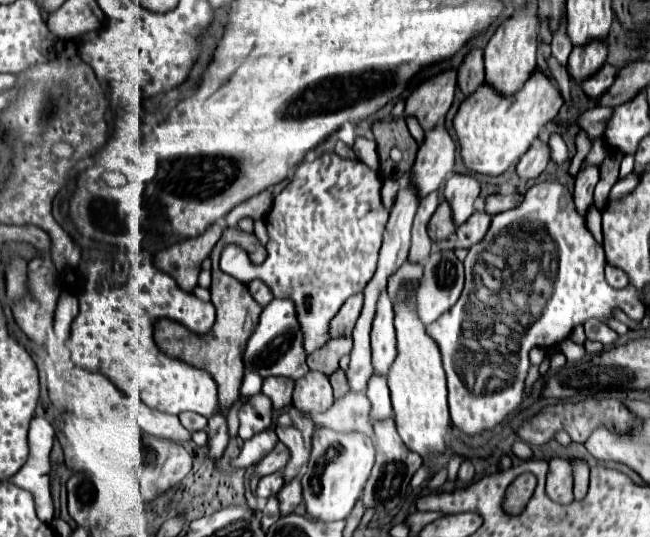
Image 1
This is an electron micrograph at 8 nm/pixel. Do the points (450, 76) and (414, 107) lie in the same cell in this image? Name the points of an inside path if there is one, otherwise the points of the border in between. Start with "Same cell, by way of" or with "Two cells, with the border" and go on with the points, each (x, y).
Same cell, by way of (418, 100)

